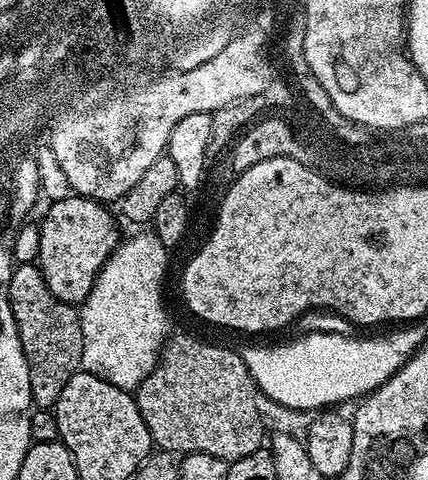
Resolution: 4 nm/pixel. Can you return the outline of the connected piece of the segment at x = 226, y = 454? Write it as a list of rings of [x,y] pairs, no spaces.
[[[176,335],[166,342],[157,368],[142,381],[135,392],[137,408],[154,444],[165,453],[181,451],[182,456],[207,453],[211,457],[219,457],[226,461],[247,457],[247,453],[262,450],[267,439],[267,423],[257,413],[259,390],[244,363],[242,352],[220,347],[217,343],[204,343],[193,335]]]

